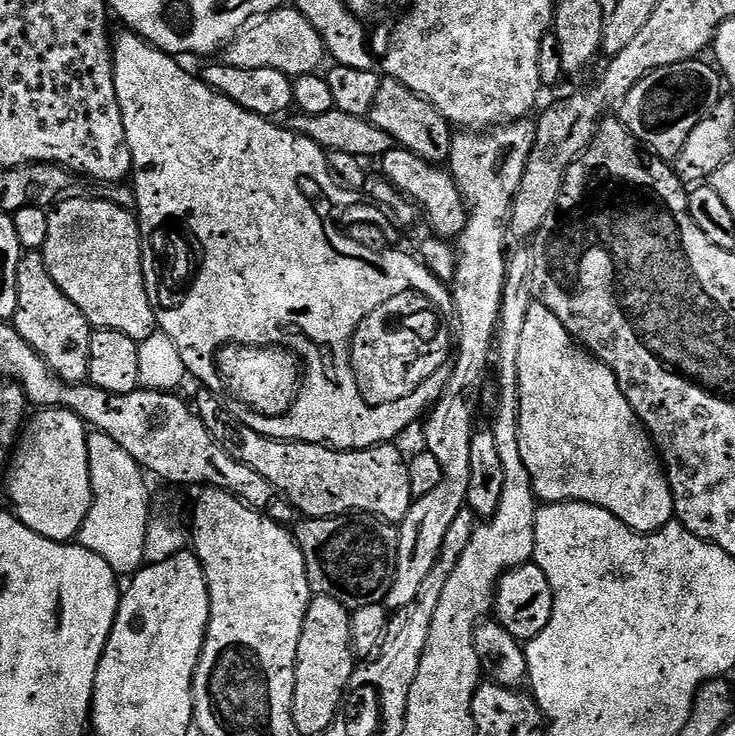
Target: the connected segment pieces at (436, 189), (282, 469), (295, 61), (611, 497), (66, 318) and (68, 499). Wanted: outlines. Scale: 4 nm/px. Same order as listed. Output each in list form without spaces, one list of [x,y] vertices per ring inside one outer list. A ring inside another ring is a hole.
[[[393,146],[379,161],[379,171],[389,182],[403,192],[408,199],[420,207],[426,217],[426,223],[433,233],[441,240],[455,241],[462,234],[468,221],[468,205],[460,195],[460,188],[451,171],[435,164],[427,164],[405,148]]]
[[[200,390],[196,396],[196,404],[194,400],[194,412],[199,416],[200,421],[206,426],[206,430],[210,430],[210,434],[214,438],[214,442],[218,442],[218,446],[222,446],[222,450],[226,450],[226,454],[230,454],[230,458],[234,458],[238,462],[246,462],[246,466],[258,470],[258,474],[262,474],[262,478],[267,478],[275,486],[277,493],[285,498],[296,507],[297,513],[301,517],[311,518],[313,516],[343,516],[345,514],[352,514],[359,510],[361,513],[378,516],[381,520],[387,520],[390,524],[399,525],[401,520],[406,518],[406,514],[410,510],[412,501],[414,499],[412,491],[410,490],[410,470],[408,469],[408,461],[400,451],[396,449],[395,443],[389,442],[386,444],[378,444],[374,448],[361,448],[359,450],[341,450],[338,448],[329,448],[327,444],[305,444],[303,442],[293,442],[291,440],[271,440],[263,431],[256,428],[247,428],[243,422],[238,422],[232,417],[232,412],[215,396],[214,393],[208,392],[212,390]]]
[[[285,6],[249,23],[223,49],[222,60],[225,65],[242,70],[272,67],[288,77],[297,78],[315,73],[319,64],[326,60],[326,49],[324,39],[320,37],[318,30],[314,30],[312,23],[296,7]]]
[[[532,302],[524,312],[524,325],[520,328],[520,345],[516,348],[516,360],[514,366],[518,370],[518,382],[520,383],[520,449],[522,450],[522,462],[526,462],[526,470],[530,470],[532,479],[532,493],[536,495],[537,501],[544,504],[565,504],[567,500],[577,500],[583,504],[593,504],[602,510],[610,510],[614,518],[618,518],[627,528],[634,529],[635,532],[647,534],[656,532],[659,528],[665,528],[667,524],[674,520],[674,498],[668,485],[667,475],[662,467],[662,461],[656,451],[655,444],[652,443],[648,429],[640,423],[639,418],[634,414],[630,402],[626,402],[626,394],[618,386],[618,378],[609,370],[601,360],[597,360],[587,348],[580,347],[573,340],[572,336],[554,318],[546,306]]]
[[[28,250],[18,262],[18,310],[14,326],[18,334],[50,366],[52,373],[66,384],[82,384],[90,370],[90,338],[93,327],[88,319],[58,290],[50,270],[46,270],[43,251]]]
[[[46,408],[25,423],[8,462],[8,496],[12,499],[11,511],[30,530],[42,534],[42,538],[72,542],[80,535],[82,522],[90,514],[92,487],[90,486],[90,462],[88,461],[89,429],[83,420],[65,408]]]

